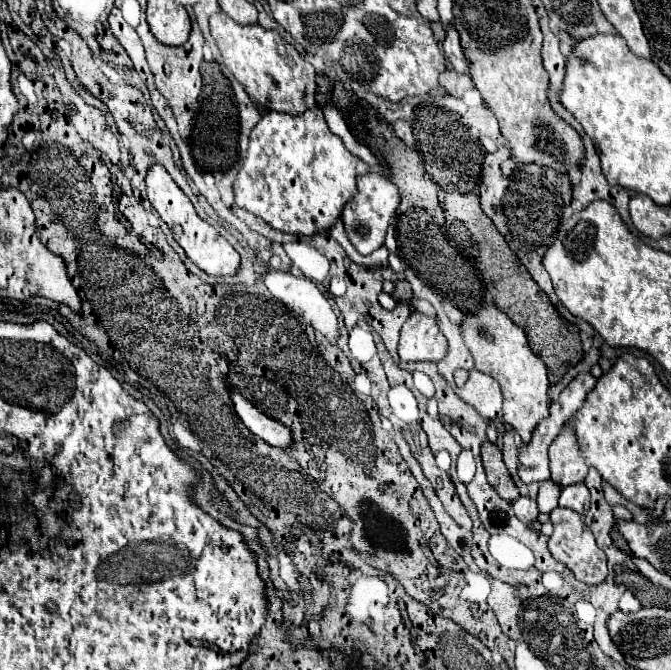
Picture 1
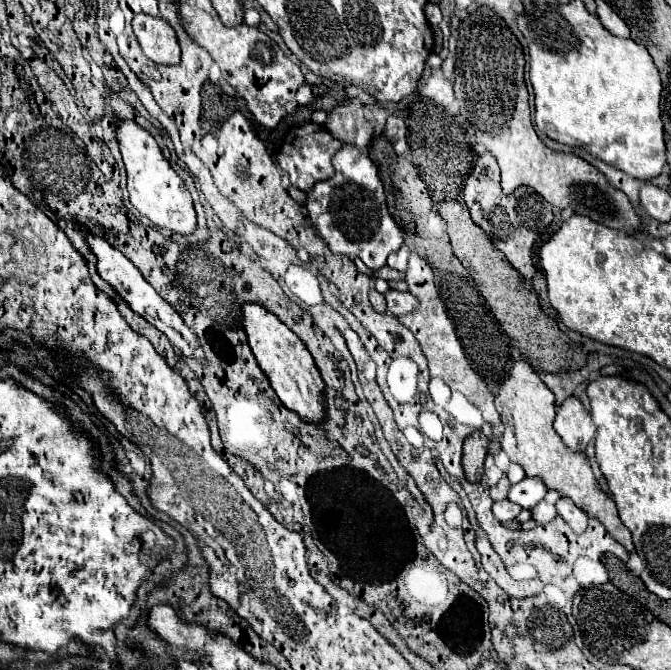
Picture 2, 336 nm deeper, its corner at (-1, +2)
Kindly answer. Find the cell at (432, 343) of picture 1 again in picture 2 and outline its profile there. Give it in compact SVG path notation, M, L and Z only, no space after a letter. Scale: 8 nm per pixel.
M391 289L385 295L385 299L387 299L387 309L393 315L407 315L407 313L415 311L415 307L419 307L419 299L415 299L409 291L401 293L401 291Z

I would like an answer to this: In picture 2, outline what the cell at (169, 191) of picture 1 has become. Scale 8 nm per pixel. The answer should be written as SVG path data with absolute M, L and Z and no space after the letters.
M121 123L117 127L117 141L123 155L123 163L127 169L127 191L131 197L131 205L145 215L155 227L169 229L179 235L191 235L197 231L197 215L193 209L191 195L183 183L183 179L171 169L167 159L163 157L157 141L149 131L135 123Z

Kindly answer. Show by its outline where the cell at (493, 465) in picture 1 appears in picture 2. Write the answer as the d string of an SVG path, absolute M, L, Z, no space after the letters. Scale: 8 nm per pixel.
M481 431L471 433L463 443L463 469L465 469L465 477L471 483L479 483L483 477L487 447L489 447L489 439Z

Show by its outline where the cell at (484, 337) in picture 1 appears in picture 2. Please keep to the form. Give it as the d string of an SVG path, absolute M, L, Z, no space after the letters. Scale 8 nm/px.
M522 358L513 362L508 375L493 387L495 393L495 407L501 413L501 421L505 425L501 447L509 455L513 463L519 463L527 477L541 477L549 489L559 491L563 497L571 497L579 507L595 517L601 519L601 523L607 527L607 531L629 551L633 551L631 531L623 527L619 519L615 501L601 493L599 485L595 485L593 471L589 467L589 459L585 453L575 453L563 445L559 435L553 429L553 417L555 417L555 397L547 389L547 385L539 379L539 375L533 371L533 367Z

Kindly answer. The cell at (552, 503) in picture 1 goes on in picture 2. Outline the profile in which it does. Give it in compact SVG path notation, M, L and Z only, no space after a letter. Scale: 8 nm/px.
M527 477L521 483L513 485L509 491L509 499L519 503L525 509L533 509L539 501L543 501L545 493L547 493L547 485L543 483L541 477Z

